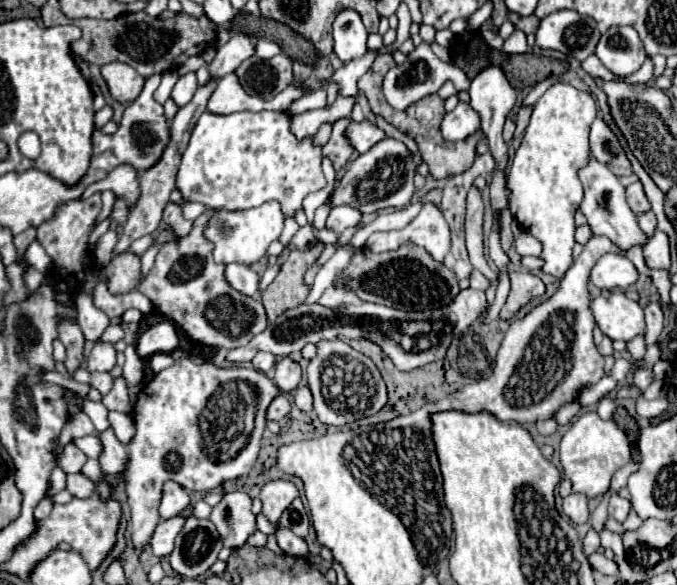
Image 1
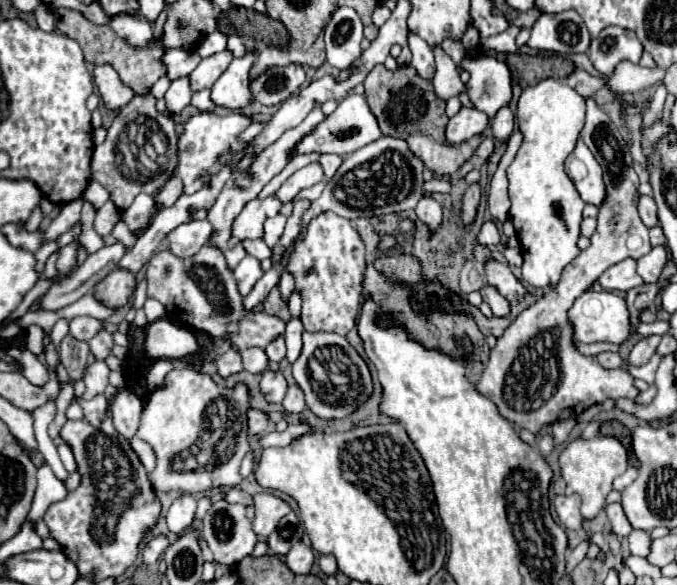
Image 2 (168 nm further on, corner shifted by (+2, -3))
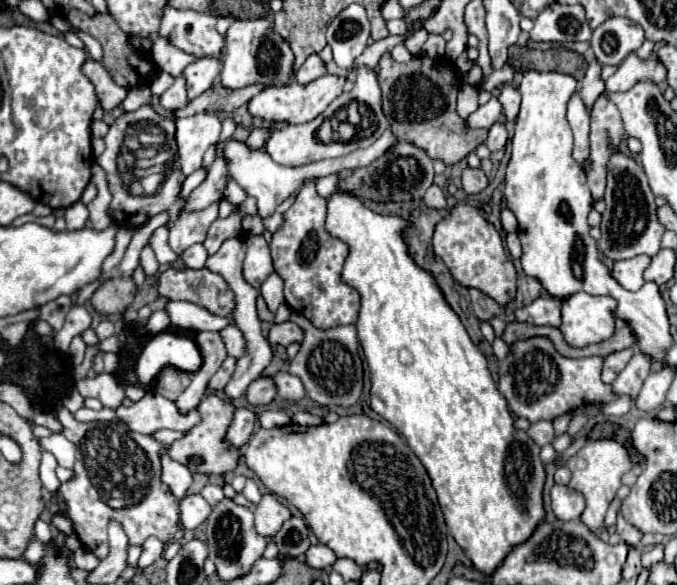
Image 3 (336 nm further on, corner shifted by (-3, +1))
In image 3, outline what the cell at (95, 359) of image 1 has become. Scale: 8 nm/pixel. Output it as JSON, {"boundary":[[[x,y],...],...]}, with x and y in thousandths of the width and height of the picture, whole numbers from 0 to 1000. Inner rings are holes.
{"boundary":[[[151,638],[151,641],[136,641],[112,655],[115,668],[121,679],[142,679],[151,685],[154,696],[174,699],[183,685],[183,665],[174,655],[174,648],[165,638]]]}

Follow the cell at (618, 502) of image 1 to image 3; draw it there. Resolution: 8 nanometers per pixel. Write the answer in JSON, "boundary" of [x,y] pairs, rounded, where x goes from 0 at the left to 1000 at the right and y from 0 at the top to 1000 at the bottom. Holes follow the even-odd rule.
{"boundary":[[[913,880],[913,897],[910,901],[913,901],[913,915],[922,928],[928,928],[928,932],[942,932],[945,928],[948,911],[939,901],[934,901],[931,894],[925,894],[919,880]]]}

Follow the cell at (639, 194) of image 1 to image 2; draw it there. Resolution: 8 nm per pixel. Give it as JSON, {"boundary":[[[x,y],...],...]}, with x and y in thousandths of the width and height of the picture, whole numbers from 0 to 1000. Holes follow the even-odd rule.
{"boundary":[[[947,333],[947,337],[944,337],[944,347],[941,347],[941,357],[944,357],[947,378],[950,378],[956,388],[965,388],[965,385],[973,381],[973,374],[970,374],[970,350],[968,350],[968,344],[965,344],[962,337]]]}

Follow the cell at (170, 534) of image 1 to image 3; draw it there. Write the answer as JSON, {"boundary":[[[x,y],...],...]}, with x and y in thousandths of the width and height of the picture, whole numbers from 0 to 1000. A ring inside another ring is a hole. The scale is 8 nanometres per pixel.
{"boundary":[[[230,918],[216,921],[216,928],[210,932],[210,949],[207,949],[204,969],[207,969],[207,973],[222,969],[222,966],[239,949],[239,942],[242,942],[242,928],[239,928],[239,925],[233,925]]]}

